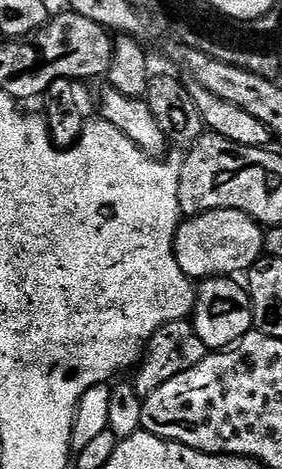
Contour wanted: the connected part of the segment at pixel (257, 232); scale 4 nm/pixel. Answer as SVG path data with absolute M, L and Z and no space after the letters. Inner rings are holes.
M211 210L182 219L177 228L173 249L175 258L189 279L194 282L209 277L236 277L236 272L248 273L265 252L266 229L243 210Z

